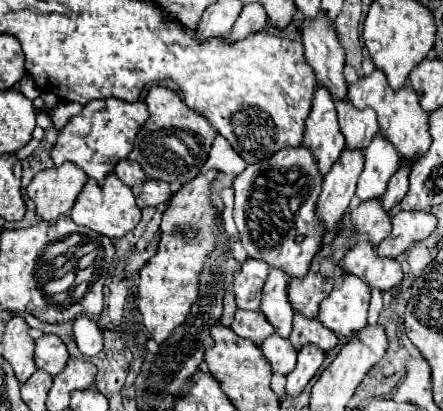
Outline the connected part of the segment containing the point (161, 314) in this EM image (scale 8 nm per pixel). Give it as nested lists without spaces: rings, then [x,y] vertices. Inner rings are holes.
[[[209,169],[205,175],[197,175],[193,181],[185,183],[181,191],[171,197],[169,207],[163,213],[161,241],[159,241],[159,233],[155,233],[155,237],[151,239],[151,243],[143,253],[133,253],[125,259],[123,275],[127,279],[129,299],[137,295],[137,309],[141,315],[141,323],[147,335],[157,343],[163,343],[173,333],[173,329],[187,319],[187,313],[199,293],[197,287],[199,269],[203,269],[207,261],[207,253],[211,253],[213,243],[221,231],[215,217],[215,209],[211,209],[211,201],[207,201],[207,193],[211,193],[209,185],[215,179],[215,175],[217,171]],[[157,243],[159,243],[159,251],[157,251]],[[137,273],[139,273],[139,281],[135,287]]]

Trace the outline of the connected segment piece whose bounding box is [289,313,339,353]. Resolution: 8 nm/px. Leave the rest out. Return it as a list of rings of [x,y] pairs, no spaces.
[[[299,313],[293,317],[293,331],[289,337],[295,351],[301,351],[305,345],[315,345],[319,351],[329,353],[333,347],[339,345],[339,339],[333,333],[327,333],[319,321],[307,321],[305,317],[299,317]]]

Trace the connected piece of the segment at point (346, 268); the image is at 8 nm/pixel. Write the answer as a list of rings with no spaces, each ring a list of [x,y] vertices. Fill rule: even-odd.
[[[357,241],[357,245],[343,257],[341,269],[347,275],[357,275],[367,281],[371,289],[379,291],[389,291],[403,279],[399,261],[379,259],[375,249],[371,249],[371,245],[363,245],[363,241]]]

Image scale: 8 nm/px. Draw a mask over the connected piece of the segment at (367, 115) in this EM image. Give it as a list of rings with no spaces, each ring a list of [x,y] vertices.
[[[347,99],[335,101],[339,113],[339,129],[345,137],[345,149],[367,149],[379,131],[373,109],[355,109]]]

